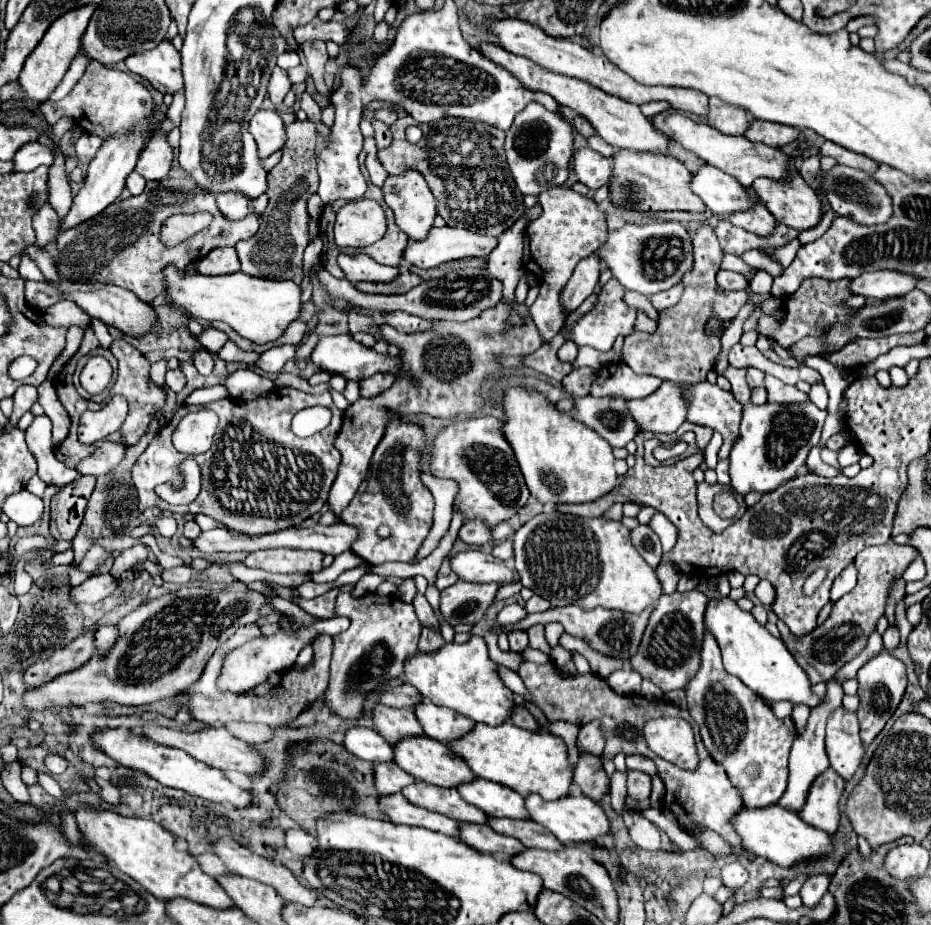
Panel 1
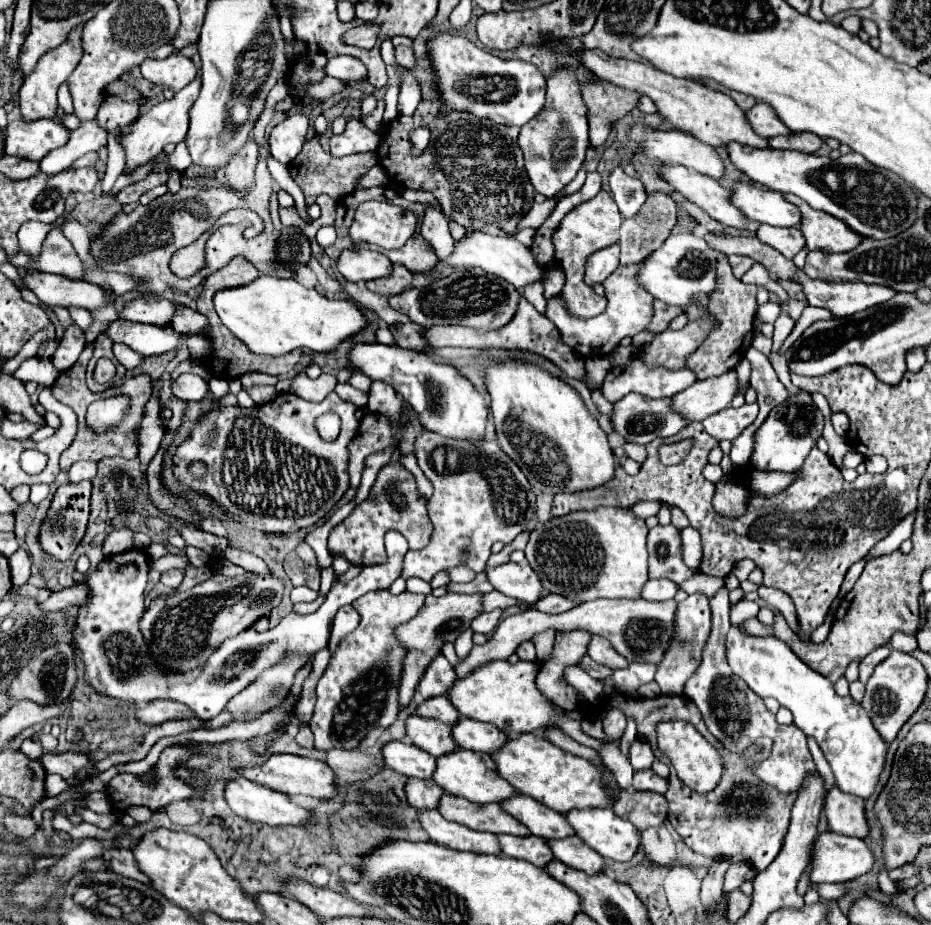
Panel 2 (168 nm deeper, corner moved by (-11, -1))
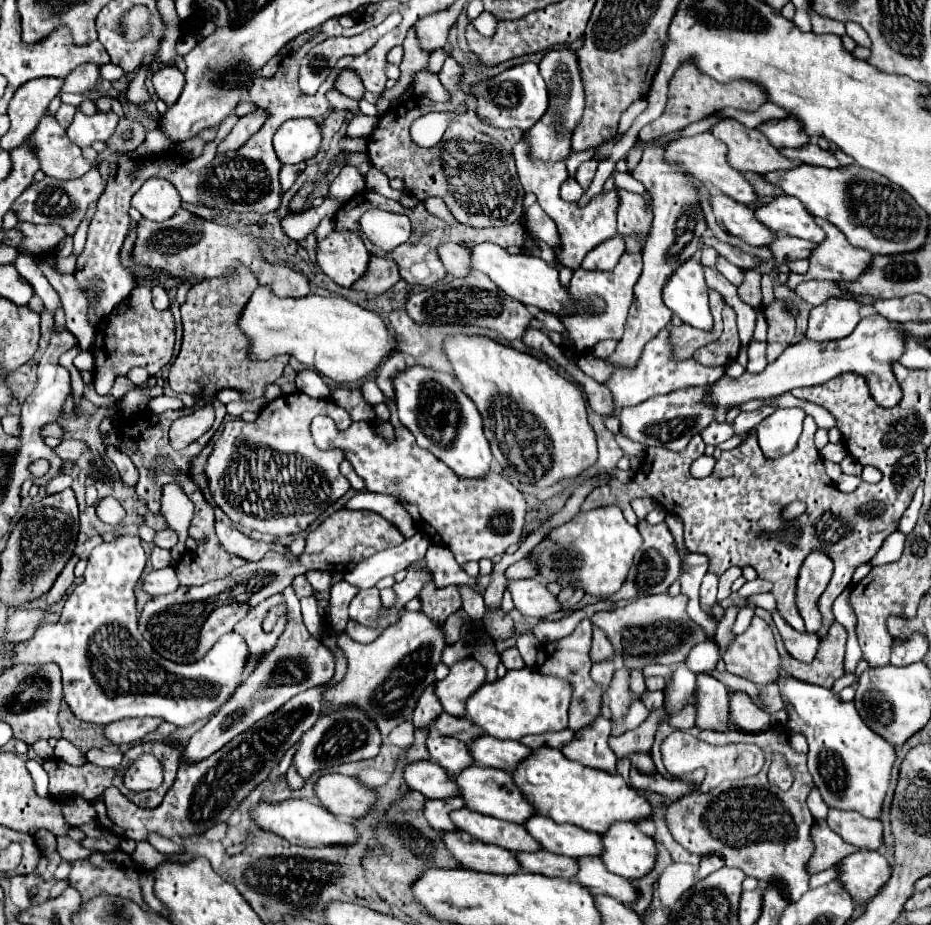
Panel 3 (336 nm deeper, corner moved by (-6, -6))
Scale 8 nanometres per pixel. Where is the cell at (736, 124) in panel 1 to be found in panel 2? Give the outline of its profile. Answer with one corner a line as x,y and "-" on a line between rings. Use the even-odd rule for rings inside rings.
754,104
746,112
746,120
752,126
752,130
758,136
764,136
764,138
772,138
772,136
780,136
780,134
790,134
784,128
784,124
780,124
780,120
776,120
776,114
772,112
772,108
768,108
768,104

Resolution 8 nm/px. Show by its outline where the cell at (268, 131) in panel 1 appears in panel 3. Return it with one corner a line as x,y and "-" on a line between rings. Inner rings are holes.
291,119
273,137
275,153
281,163
313,159
321,149
321,127
315,119

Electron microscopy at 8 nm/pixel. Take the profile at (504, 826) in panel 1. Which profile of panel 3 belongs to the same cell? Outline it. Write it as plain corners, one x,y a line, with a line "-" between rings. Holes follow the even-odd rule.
581,857
579,865
581,869
575,879
581,885
593,889
595,893
603,893
613,899
619,899
625,905
631,905
637,901
639,891
631,885
631,881
611,873
601,861
601,857

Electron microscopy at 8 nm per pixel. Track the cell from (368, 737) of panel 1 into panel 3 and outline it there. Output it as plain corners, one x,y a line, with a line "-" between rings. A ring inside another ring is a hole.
415,761
405,767
405,781
411,789
423,793
427,799
461,797
455,779
433,761

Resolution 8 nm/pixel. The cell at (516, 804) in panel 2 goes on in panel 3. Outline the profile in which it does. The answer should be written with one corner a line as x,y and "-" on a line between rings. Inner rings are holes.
535,815
527,821
525,829
543,845
545,851
557,855
567,855
573,859
603,855
601,835
575,825
559,825
545,815

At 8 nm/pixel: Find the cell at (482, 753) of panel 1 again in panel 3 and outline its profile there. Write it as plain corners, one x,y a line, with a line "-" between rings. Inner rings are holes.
535,749
531,759
525,759
513,771
515,783
527,799
535,805
537,813
551,817
557,823
571,823
585,831
607,833
613,823
641,823
653,815
651,803
625,783
619,773
603,773
601,769
587,769
575,761
567,761
559,749

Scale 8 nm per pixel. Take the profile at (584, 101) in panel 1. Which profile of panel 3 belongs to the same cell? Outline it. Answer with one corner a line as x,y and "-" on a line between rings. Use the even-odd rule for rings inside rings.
701,133
701,135
695,135
695,137
681,137
677,141
673,141
667,151
665,151
665,157
675,163
675,165
681,165
689,177
693,181
701,181
701,183
709,183
713,185
717,191
721,191
723,195
739,201
739,203
745,203
745,205
753,205
757,203
757,193
753,191
753,185
739,173
735,171
729,161
727,161
727,145
723,145
721,141
717,141
711,133

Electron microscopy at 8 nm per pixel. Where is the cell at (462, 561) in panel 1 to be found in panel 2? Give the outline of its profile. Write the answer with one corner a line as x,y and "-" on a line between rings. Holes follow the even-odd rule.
506,562
500,566
486,566
484,572
494,590
522,602
536,604
536,600
540,600
542,584
528,562

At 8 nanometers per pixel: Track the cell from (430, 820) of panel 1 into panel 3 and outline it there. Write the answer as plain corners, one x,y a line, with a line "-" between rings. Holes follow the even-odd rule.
465,831
443,833
443,841
465,869
479,873
495,873
495,875
511,875
521,871
515,853
499,849
495,845
481,843
479,839
471,837

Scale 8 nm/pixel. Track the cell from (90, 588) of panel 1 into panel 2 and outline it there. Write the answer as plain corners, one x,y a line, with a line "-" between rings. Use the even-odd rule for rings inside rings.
74,584
72,588
60,590
60,592
52,592
52,596
40,604
42,610
66,610
66,608
80,608
84,604
88,604
90,592
86,584

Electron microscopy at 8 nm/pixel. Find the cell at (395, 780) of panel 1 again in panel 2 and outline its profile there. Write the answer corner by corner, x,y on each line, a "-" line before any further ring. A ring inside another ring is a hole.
408,778
406,786
404,786
408,804
414,808
436,808
440,796
444,794
444,790
434,782
434,780
418,780
418,778

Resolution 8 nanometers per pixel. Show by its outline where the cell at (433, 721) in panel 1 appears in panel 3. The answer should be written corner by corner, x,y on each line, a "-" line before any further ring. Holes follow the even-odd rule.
483,735
477,741
471,741
469,751
477,765
505,769
507,773
513,773
517,765
533,753
533,749
521,745
519,741
501,741
491,735

